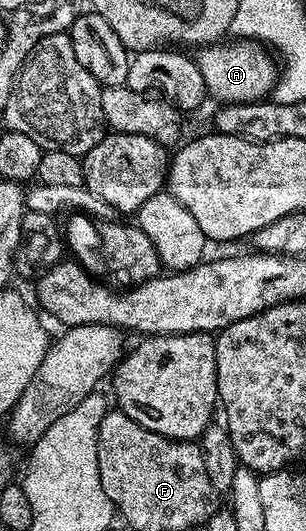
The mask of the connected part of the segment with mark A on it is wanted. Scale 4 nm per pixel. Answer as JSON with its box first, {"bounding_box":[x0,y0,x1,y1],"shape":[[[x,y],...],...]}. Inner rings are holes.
{"bounding_box":[197,41,277,105],"shape":[[[237,41],[235,45],[227,42],[204,46],[200,50],[203,52],[197,55],[208,96],[212,100],[220,99],[218,102],[223,105],[266,100],[274,92],[277,82],[277,63],[272,52],[258,41]]]}

